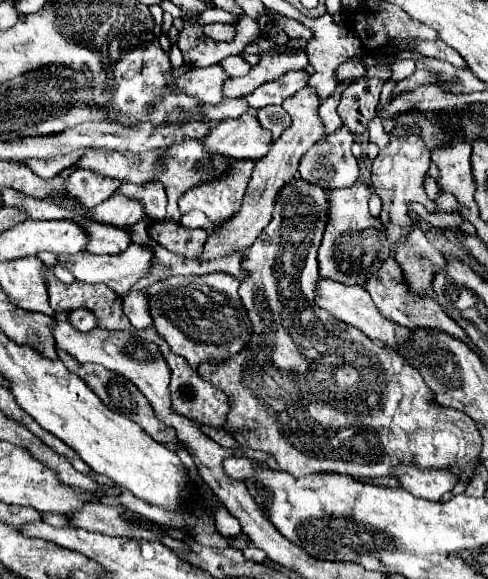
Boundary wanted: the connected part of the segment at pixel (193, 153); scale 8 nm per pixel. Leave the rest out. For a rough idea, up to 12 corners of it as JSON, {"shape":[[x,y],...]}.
{"shape":[[201,141],[167,151],[87,151],[75,169],[123,183],[161,181],[167,217],[179,195],[219,177],[229,159]]}

